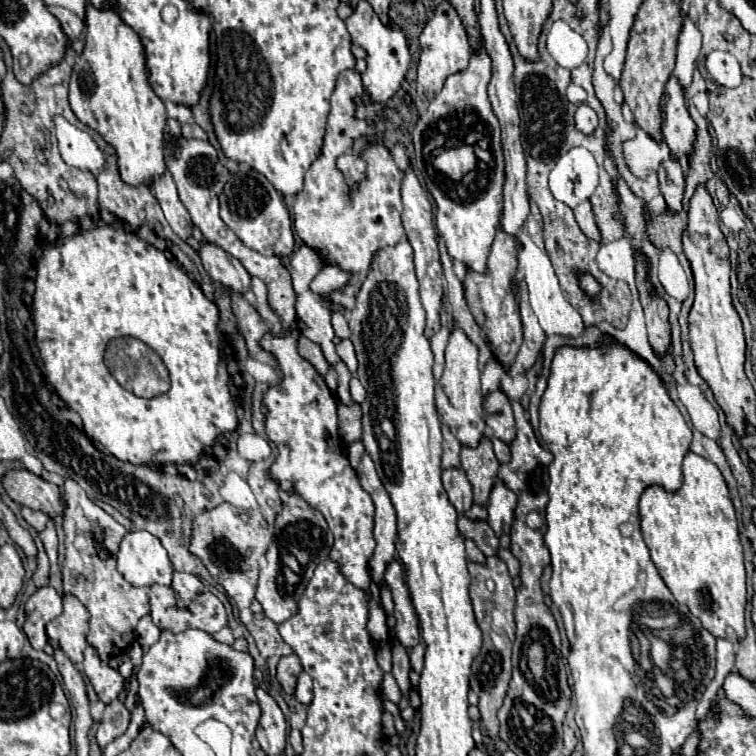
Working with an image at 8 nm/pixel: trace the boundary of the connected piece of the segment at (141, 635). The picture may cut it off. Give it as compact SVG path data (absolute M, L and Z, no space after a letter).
M144 615L140 621L138 621L138 627L136 627L136 637L138 637L138 643L142 647L150 647L154 645L158 639L160 639L160 629L152 623L150 615Z

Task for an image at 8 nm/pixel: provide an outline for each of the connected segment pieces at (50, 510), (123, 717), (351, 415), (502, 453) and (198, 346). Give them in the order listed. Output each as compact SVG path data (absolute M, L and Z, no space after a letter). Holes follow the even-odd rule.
M8 469L2 475L2 485L8 497L30 509L40 509L46 515L54 517L62 511L58 487L34 475L28 469Z
M114 701L104 709L104 719L98 723L96 731L96 741L100 749L104 749L108 743L112 743L116 737L120 737L130 721L130 713L126 711L124 703Z
M338 405L338 433L340 437L344 437L346 441L358 441L360 433L362 433L362 425L360 425L360 405L354 407L346 407L346 405Z
M492 437L492 443L494 443L494 453L496 453L498 461L500 461L500 463L510 461L510 447L508 447L504 441L496 439L496 437Z
M110 225L106 227L96 227L90 231L84 231L80 235L74 237L66 237L64 243L60 245L46 245L42 249L42 257L36 263L36 293L34 293L34 301L32 301L32 315L34 315L34 327L36 327L36 343L40 349L40 355L44 359L44 367L46 367L46 379L54 385L54 389L58 391L58 395L66 401L66 405L76 411L82 417L82 427L84 433L98 445L102 445L108 453L112 453L114 457L122 459L122 461L130 461L132 465L164 465L164 463L174 463L174 465L196 465L200 455L204 453L206 447L212 447L220 437L226 437L228 433L234 433L238 427L238 419L236 419L236 405L234 399L230 395L230 375L228 375L228 367L222 361L220 355L220 331L218 331L218 307L214 301L210 301L202 289L186 275L184 269L180 269L176 263L168 261L166 255L158 249L154 249L150 243L142 241L140 237L136 237L134 233L126 231L126 229L114 229ZM118 335L128 335L128 337L136 337L140 341L144 341L146 345L150 345L164 361L164 365L170 371L170 381L172 381L172 389L166 395L154 397L154 399L140 399L134 397L134 393L128 393L106 369L104 365L104 351L106 345L110 343L110 339L118 337Z

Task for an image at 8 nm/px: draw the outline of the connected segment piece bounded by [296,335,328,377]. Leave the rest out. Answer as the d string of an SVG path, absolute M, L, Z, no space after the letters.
M298 335L296 341L298 341L298 353L300 353L304 359L308 359L308 361L318 369L318 373L324 377L324 373L326 373L326 369L328 369L328 361L324 359L320 347L318 347L316 343L312 343L310 339L306 339L304 335Z

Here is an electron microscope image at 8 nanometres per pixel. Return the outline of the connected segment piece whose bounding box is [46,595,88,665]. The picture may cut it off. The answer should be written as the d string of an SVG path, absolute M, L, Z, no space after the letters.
M64 595L64 611L46 625L46 631L58 631L60 649L74 665L84 661L88 613L78 599Z

